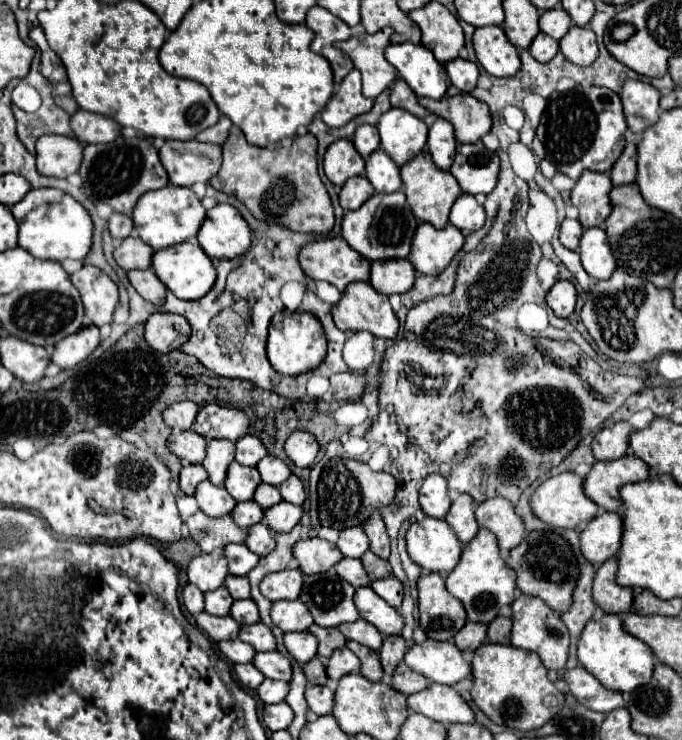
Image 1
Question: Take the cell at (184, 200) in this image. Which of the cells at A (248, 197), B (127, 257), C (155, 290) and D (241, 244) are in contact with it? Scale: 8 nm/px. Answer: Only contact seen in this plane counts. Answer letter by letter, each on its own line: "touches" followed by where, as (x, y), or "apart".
A: apart
B: touches (144, 241)
C: apart
D: touches (201, 224)

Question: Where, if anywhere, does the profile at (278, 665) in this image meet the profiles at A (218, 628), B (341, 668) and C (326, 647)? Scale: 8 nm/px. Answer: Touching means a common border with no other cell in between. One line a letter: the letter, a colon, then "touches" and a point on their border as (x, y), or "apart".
A: apart
B: apart
C: apart

